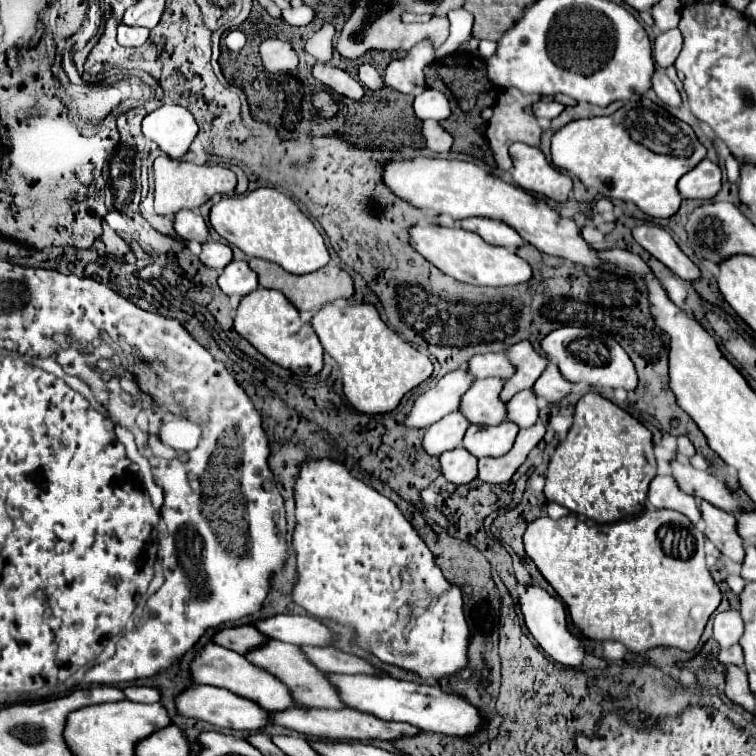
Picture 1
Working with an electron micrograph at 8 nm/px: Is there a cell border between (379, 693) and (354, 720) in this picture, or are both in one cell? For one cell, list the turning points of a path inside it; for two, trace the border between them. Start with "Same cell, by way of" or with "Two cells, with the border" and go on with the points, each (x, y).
Two cells, with the border (347, 706), (358, 708), (358, 711), (361, 712), (369, 712), (370, 715), (375, 715), (381, 720), (409, 723), (421, 729)

